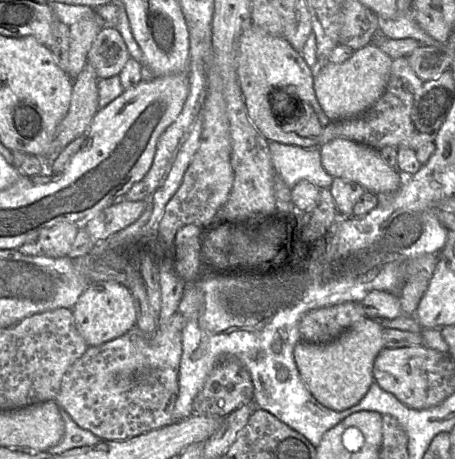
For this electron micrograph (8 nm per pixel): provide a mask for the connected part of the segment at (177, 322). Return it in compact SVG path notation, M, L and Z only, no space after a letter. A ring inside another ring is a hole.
M178 312L165 324L158 325L157 319L157 328L152 333L145 333L134 326L116 339L99 346L89 346L65 372L55 399L58 407L63 408L78 426L102 440L123 441L176 422L184 326L185 319Z

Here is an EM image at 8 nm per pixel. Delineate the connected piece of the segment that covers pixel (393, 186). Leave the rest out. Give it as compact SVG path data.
M337 138L319 147L322 166L334 178L343 178L362 185L374 194L397 192L404 182L404 175L389 167L379 151L352 140Z

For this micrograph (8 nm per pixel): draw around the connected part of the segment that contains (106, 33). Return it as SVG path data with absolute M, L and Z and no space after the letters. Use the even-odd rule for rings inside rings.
M112 27L103 28L95 37L87 56L99 80L119 76L130 59L126 44Z

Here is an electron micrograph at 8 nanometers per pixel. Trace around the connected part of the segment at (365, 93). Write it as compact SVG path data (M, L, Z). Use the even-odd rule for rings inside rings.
M374 44L356 50L343 63L327 63L314 73L317 100L330 121L358 116L383 94L390 75L392 59Z

